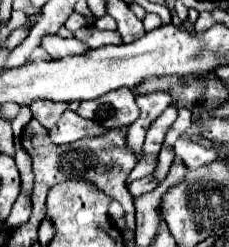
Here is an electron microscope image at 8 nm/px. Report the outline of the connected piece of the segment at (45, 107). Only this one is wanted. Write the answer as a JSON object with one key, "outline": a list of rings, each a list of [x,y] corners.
{"outline":[[[35,101],[31,105],[31,115],[33,119],[37,119],[45,129],[51,129],[59,117],[63,115],[63,111],[67,109],[65,103],[49,103],[49,101]]]}

